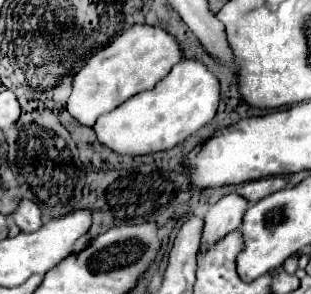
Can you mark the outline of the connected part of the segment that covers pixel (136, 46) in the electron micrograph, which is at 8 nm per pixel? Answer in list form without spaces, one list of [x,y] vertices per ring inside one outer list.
[[[133,25],[117,35],[107,47],[95,53],[85,67],[73,79],[73,93],[67,103],[67,111],[83,125],[93,125],[99,115],[113,111],[139,91],[155,87],[173,65],[183,59],[181,43],[161,27]]]

